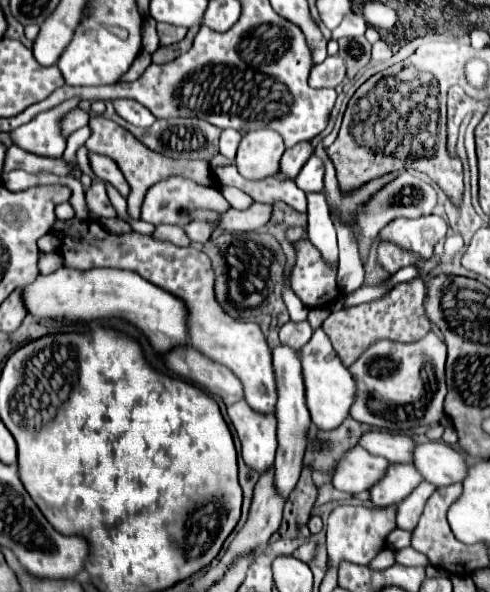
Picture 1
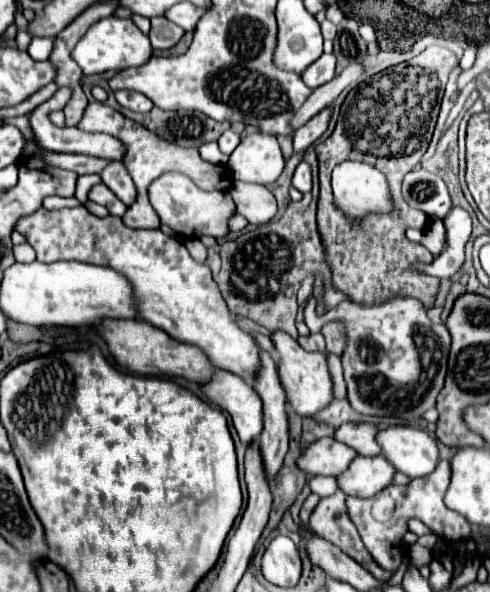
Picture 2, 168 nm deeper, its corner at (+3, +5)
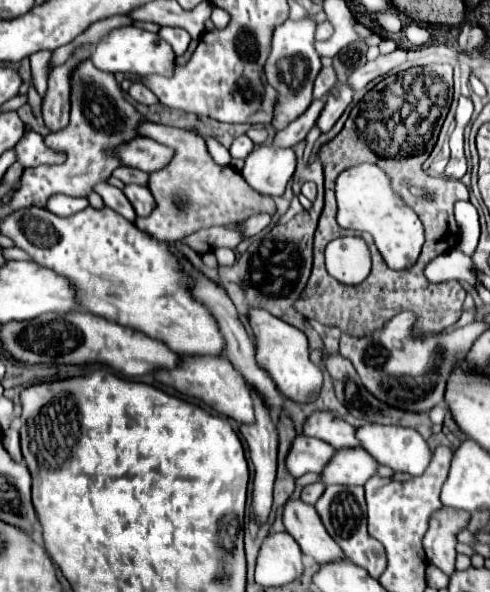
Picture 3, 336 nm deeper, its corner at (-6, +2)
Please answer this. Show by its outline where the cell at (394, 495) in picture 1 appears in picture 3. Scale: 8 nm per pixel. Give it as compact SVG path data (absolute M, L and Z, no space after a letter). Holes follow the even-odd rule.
M341 449L337 459L321 473L325 485L357 485L363 487L377 475L379 463L365 449Z

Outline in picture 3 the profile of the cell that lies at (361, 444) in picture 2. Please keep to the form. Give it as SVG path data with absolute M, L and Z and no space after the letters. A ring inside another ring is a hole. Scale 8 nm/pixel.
M321 411L321 415L313 415L313 419L309 419L309 423L305 423L305 435L319 437L319 439L327 441L329 445L333 445L335 449L361 447L355 433L357 433L357 429L353 425L349 425L347 421L337 419L333 415L325 415L325 411Z

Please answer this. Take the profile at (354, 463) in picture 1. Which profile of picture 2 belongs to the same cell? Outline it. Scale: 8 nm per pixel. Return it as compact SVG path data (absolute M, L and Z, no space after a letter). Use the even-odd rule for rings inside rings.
M334 438L314 440L308 448L300 452L296 458L296 466L306 474L322 474L322 476L338 476L348 468L348 464L356 458L356 452Z

